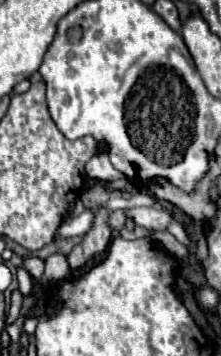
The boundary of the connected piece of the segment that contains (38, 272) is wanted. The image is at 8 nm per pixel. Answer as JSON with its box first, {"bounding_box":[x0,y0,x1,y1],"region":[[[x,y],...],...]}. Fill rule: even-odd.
{"bounding_box":[24,258,44,280],"region":[[[28,258],[28,260],[24,260],[24,266],[26,266],[26,270],[38,280],[40,276],[42,276],[42,272],[44,272],[44,262],[40,260],[40,258]]]}

